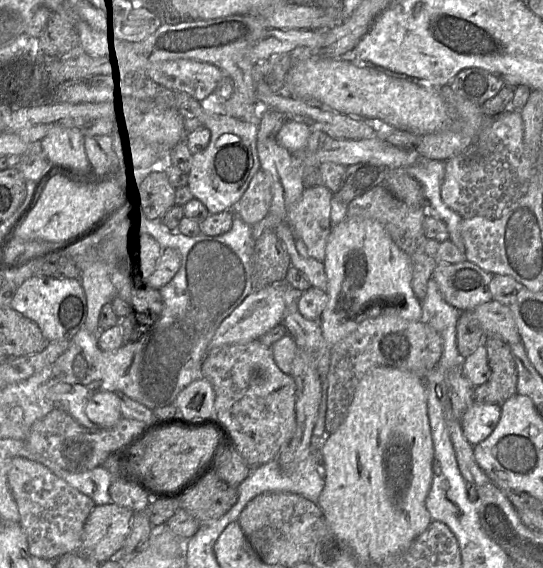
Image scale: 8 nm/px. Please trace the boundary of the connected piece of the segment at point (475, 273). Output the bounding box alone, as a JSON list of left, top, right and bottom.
[432,261,493,312]

